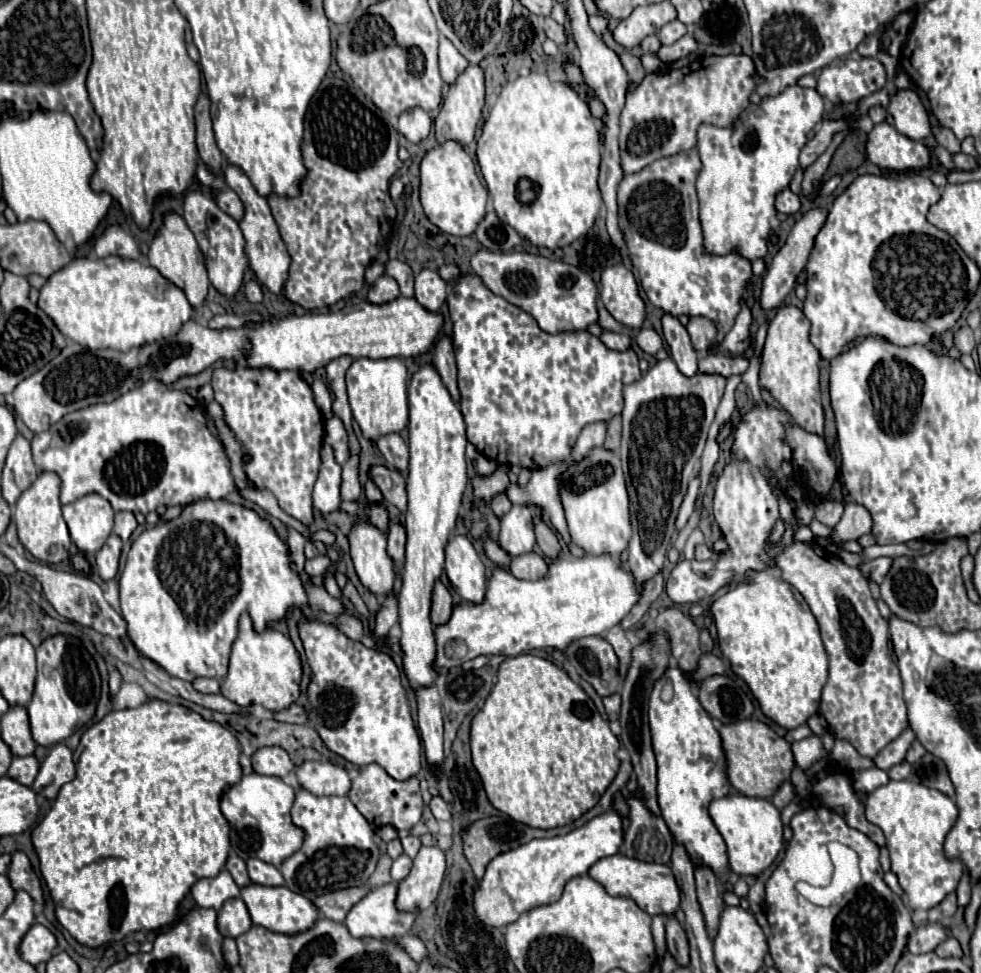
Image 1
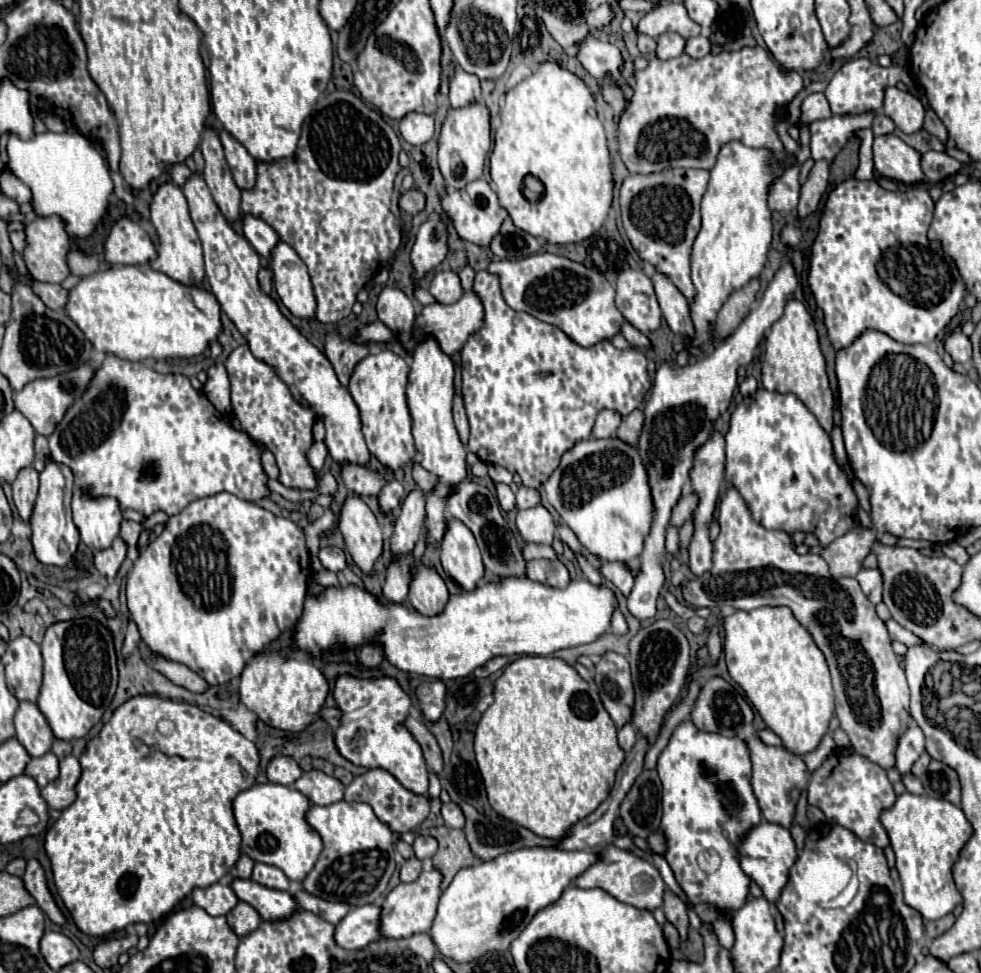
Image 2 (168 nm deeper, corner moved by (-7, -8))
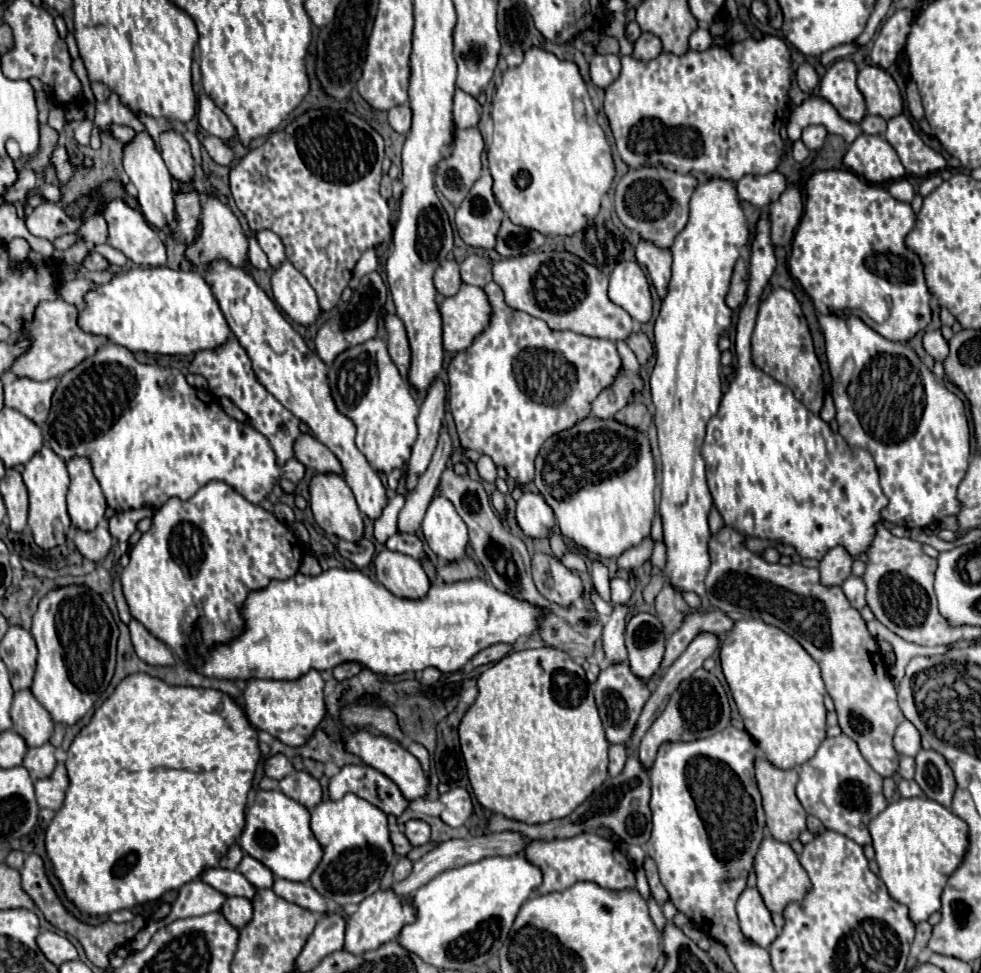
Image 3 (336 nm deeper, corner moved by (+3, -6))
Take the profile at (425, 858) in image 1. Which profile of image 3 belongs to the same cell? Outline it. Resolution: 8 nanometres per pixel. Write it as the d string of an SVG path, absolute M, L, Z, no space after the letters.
M392 888L378 890L372 896L364 898L358 904L356 914L352 914L348 918L348 932L346 932L344 950L352 952L352 954L362 954L362 952L374 950L380 944L398 938L398 934L402 932L402 928L406 924L412 924L414 920L416 920L416 908L412 904L412 896L398 896Z

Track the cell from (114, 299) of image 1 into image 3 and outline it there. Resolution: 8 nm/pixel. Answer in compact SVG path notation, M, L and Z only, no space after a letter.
M136 266L114 274L106 284L96 284L84 296L84 304L78 312L78 326L88 334L106 338L110 344L128 348L130 352L168 356L218 348L230 334L220 306L204 278L196 272L170 270L166 266Z

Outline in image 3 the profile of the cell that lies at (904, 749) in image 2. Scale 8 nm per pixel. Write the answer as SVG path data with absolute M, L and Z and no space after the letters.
M904 720L894 734L894 748L900 756L916 756L920 750L920 734L912 722Z

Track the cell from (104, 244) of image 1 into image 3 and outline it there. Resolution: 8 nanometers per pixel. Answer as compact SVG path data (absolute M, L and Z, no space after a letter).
M112 200L104 210L104 218L108 222L108 244L112 248L120 250L128 260L132 260L138 266L162 266L162 264L166 264L166 248L158 236L158 230L150 228L146 218L138 210L132 210L122 200Z

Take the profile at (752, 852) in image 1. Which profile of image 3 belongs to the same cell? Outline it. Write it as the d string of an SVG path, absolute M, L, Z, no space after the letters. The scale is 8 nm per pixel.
M766 836L760 842L758 854L754 858L754 872L756 872L756 888L770 912L782 912L784 906L792 900L802 900L804 894L810 890L810 880L806 870L800 866L796 852L786 842L778 842L776 838Z

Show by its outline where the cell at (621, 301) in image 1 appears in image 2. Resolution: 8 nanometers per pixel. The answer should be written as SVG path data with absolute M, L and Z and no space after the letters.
M624 270L618 276L616 306L640 332L652 332L660 326L662 312L654 296L654 286L642 270Z

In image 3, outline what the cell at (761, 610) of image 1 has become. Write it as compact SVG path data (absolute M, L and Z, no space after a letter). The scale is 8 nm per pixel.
M760 618L734 622L730 636L720 646L720 664L732 698L742 714L748 734L754 738L762 754L778 768L796 768L816 754L816 748L826 738L826 708L824 708L824 680L814 658L786 632L766 624Z

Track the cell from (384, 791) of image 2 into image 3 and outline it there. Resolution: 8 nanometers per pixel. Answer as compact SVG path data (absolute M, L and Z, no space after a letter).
M366 764L344 766L330 778L328 792L332 800L340 800L344 794L352 792L394 818L400 818L408 808L408 800L402 796L400 788L388 776Z

